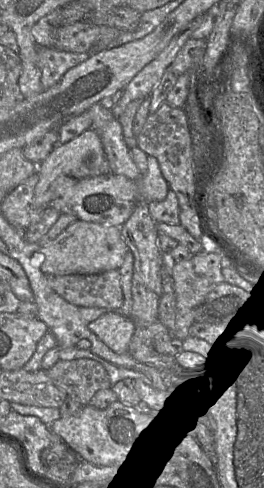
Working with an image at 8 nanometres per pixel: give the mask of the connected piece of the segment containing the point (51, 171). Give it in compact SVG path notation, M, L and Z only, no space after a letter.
M89 128L74 139L59 144L36 169L39 181L34 190L34 200L37 207L47 208L54 199L56 179L60 175L67 175L76 179L98 176L110 171L109 162L98 133Z

